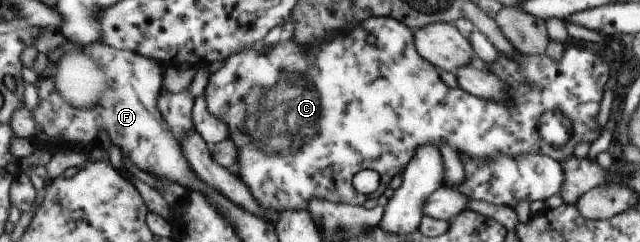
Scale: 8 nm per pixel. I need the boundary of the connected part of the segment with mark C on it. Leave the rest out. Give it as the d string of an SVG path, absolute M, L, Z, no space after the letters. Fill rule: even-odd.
M368 16L359 24L352 22L351 27L348 30L333 32L329 34L327 38L323 40L313 40L311 44L303 44L299 46L293 38L289 38L285 41L279 42L277 46L269 48L269 50L263 50L262 52L257 52L254 46L249 46L249 48L243 48L235 54L231 54L229 57L225 58L222 62L221 67L216 70L213 74L209 76L209 84L206 85L203 93L203 100L207 112L215 118L219 118L221 122L227 124L227 134L228 138L233 142L233 146L237 148L237 160L235 160L235 171L239 182L245 184L245 188L249 190L249 194L255 198L255 202L263 204L263 212L267 210L265 214L265 220L270 223L275 224L279 214L285 210L306 210L307 204L311 202L311 198L315 200L326 200L332 202L333 204L347 204L347 206L361 206L365 200L368 198L379 198L383 191L389 186L389 181L393 176L403 172L403 169L406 168L406 165L409 164L411 158L414 156L414 153L417 152L419 146L423 144L433 144L433 146L439 147L440 144L447 144L451 148L456 149L461 154L467 154L469 158L479 158L479 160L487 160L487 158L493 158L495 154L503 152L507 156L521 156L521 154L529 153L541 153L549 158L553 158L558 163L565 158L573 155L573 148L581 142L585 144L591 144L599 133L601 128L597 126L595 122L595 116L597 112L601 109L599 108L599 102L601 102L601 92L603 92L603 86L609 78L609 65L608 62L605 62L597 50L593 48L587 48L587 46L581 46L581 44L565 44L563 49L563 54L559 60L551 60L547 58L547 55L543 56L523 56L520 52L515 51L513 56L505 56L505 54L497 53L497 60L487 67L487 70L491 74L495 74L499 80L507 82L509 86L509 100L505 102L495 102L495 100L483 100L483 98L475 98L475 95L467 94L464 90L460 88L449 88L445 86L441 80L439 80L439 69L436 69L434 66L431 66L430 62L423 60L419 56L418 51L415 50L413 46L413 30L407 27L403 22L397 22L394 18L381 17L381 16ZM367 36L373 36L372 44L367 42ZM542 112L559 112L561 116L566 116L571 122L571 138L559 146L559 148L553 148L549 144L545 144L537 132L537 120L541 116ZM365 168L375 170L379 175L379 183L377 189L368 195L359 195L351 186L351 178L355 176L356 172L363 170Z

